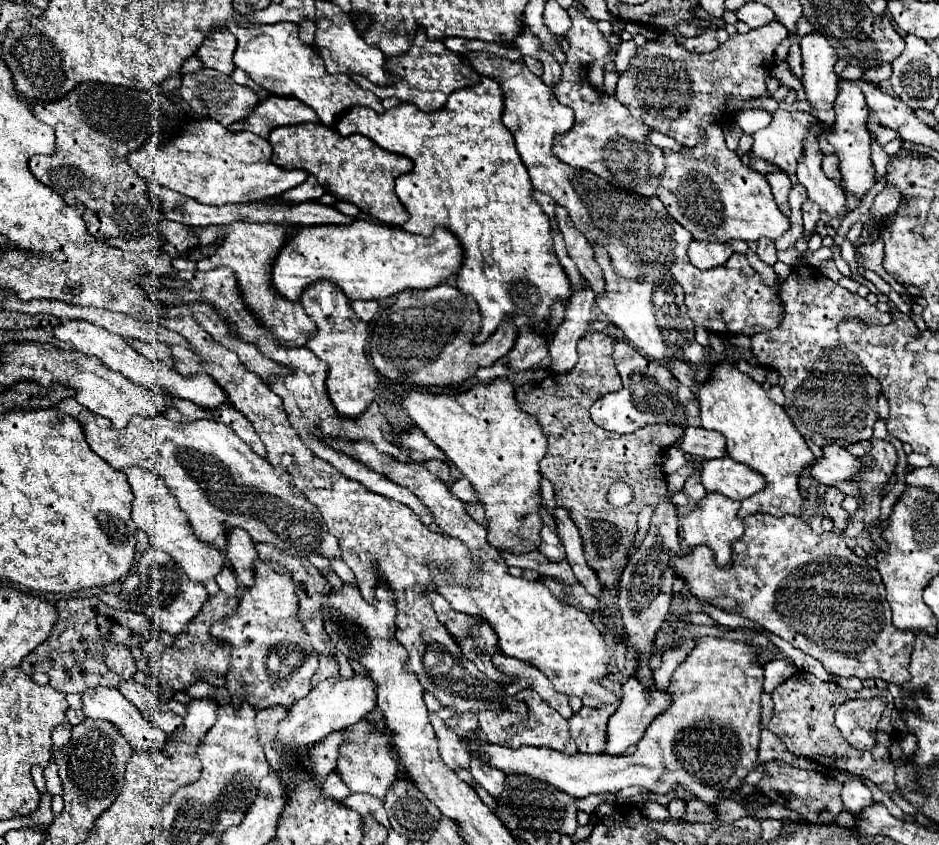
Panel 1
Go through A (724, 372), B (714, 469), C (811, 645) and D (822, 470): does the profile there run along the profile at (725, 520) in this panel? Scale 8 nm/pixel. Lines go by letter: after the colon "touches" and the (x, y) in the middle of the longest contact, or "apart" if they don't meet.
A: touches (738, 511)
B: touches (724, 495)
C: touches (713, 552)
D: apart

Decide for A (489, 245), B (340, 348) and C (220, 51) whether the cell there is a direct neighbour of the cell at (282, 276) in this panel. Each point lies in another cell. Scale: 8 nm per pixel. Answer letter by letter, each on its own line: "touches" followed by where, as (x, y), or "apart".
A: touches (450, 232)
B: touches (329, 281)
C: apart

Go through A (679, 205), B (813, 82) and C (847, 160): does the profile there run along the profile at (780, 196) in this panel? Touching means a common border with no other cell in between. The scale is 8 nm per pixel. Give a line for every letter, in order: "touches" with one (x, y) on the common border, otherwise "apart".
A: touches (774, 199)
B: apart
C: apart

